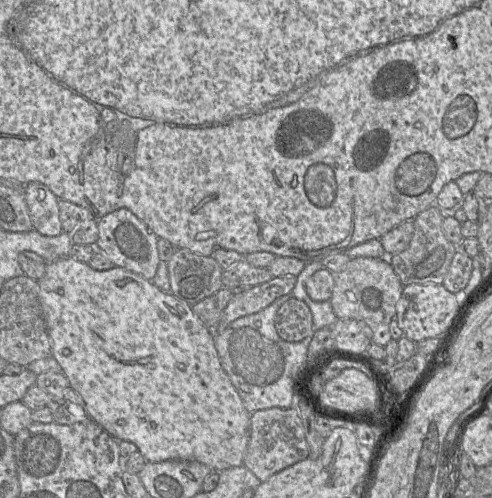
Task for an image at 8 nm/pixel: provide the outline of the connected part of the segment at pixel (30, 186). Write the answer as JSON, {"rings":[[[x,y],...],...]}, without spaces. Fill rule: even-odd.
{"rings":[[[28,183],[24,191],[34,229],[46,236],[59,235],[63,229],[59,216],[58,197],[42,183]]]}

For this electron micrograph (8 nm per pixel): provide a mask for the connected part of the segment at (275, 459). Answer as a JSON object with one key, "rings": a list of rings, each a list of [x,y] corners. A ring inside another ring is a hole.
{"rings":[[[272,407],[255,411],[250,416],[250,438],[243,465],[261,482],[275,473],[310,457],[302,420],[295,408]]]}

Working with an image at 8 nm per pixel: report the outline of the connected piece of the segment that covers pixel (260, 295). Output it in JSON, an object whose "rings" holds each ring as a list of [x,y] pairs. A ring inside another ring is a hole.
{"rings":[[[285,275],[273,277],[271,280],[243,288],[228,302],[222,312],[215,331],[223,331],[236,319],[255,314],[272,304],[276,299],[290,293],[295,287],[297,276]]]}

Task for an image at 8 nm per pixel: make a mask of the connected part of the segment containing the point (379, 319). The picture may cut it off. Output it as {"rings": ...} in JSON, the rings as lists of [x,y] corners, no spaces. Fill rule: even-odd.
{"rings":[[[357,257],[345,268],[333,273],[334,288],[330,302],[338,319],[356,319],[365,322],[372,331],[372,343],[385,347],[392,339],[390,322],[396,315],[403,284],[387,258]]]}

